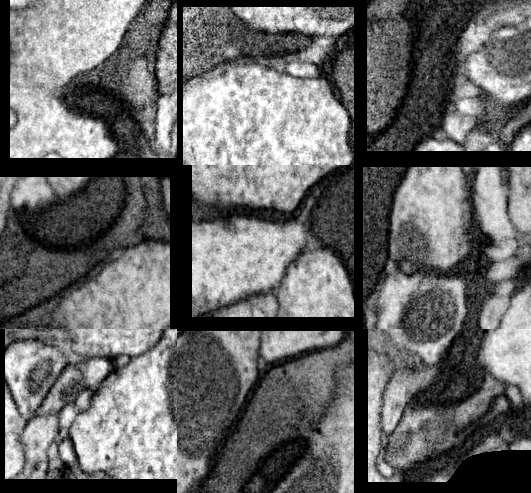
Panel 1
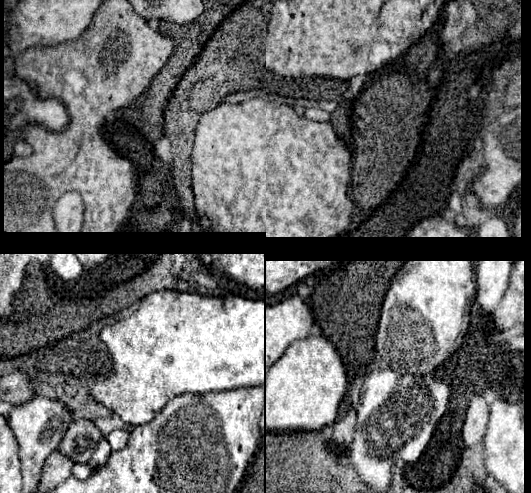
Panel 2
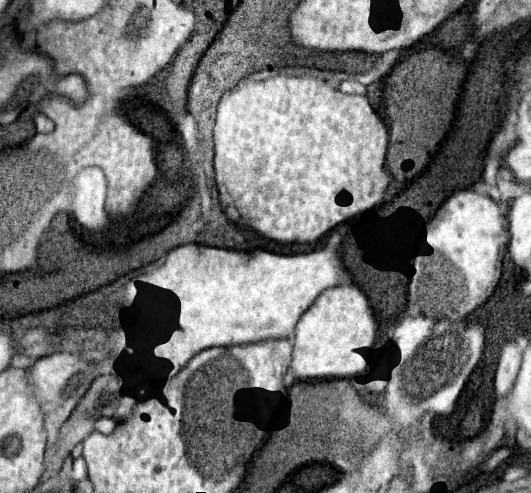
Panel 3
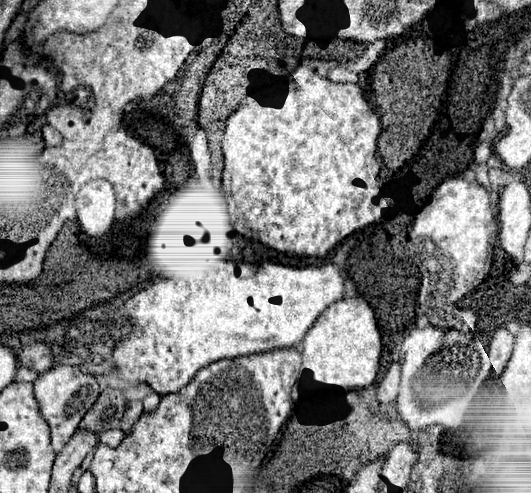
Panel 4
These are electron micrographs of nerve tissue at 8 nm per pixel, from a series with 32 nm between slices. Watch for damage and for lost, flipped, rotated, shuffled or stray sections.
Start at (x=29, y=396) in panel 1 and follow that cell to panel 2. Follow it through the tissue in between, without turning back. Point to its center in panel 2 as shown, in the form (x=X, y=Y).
(x=40, y=426)

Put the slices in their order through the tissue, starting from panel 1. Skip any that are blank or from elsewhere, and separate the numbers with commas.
1, 4, 3, 2

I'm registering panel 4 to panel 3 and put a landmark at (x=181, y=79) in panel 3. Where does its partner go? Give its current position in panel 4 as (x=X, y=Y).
(x=190, y=92)

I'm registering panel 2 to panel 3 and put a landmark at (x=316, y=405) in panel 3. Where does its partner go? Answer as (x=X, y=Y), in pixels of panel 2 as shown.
(x=284, y=457)

